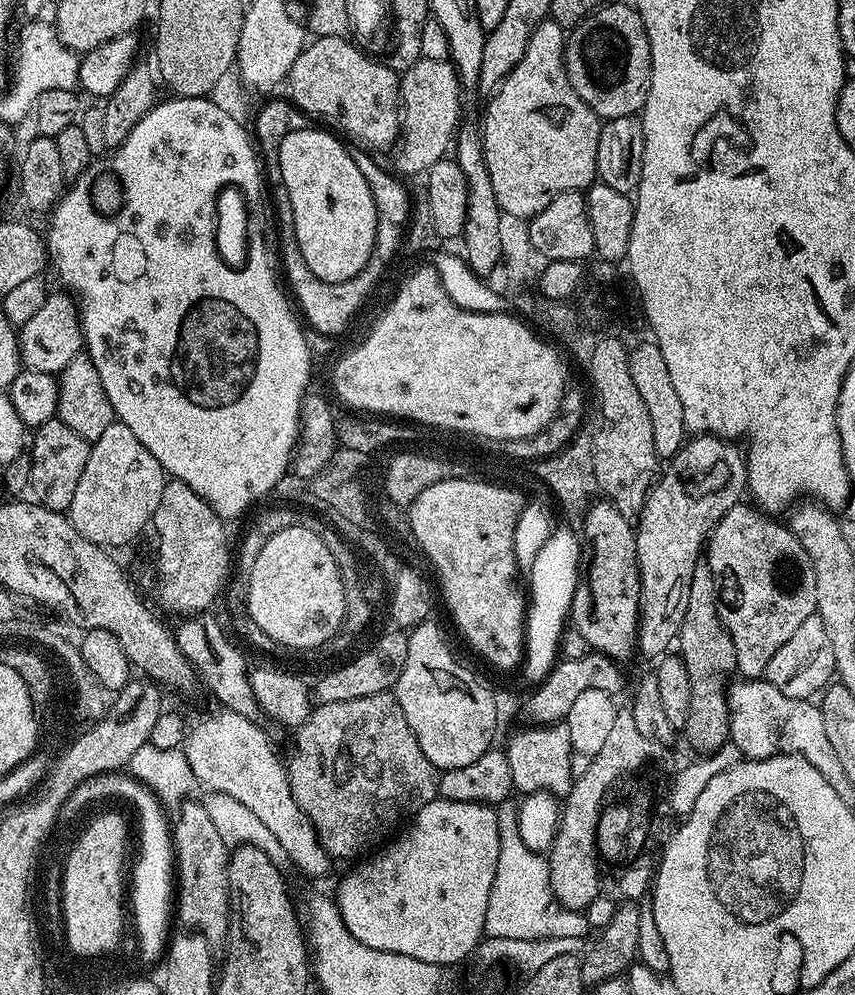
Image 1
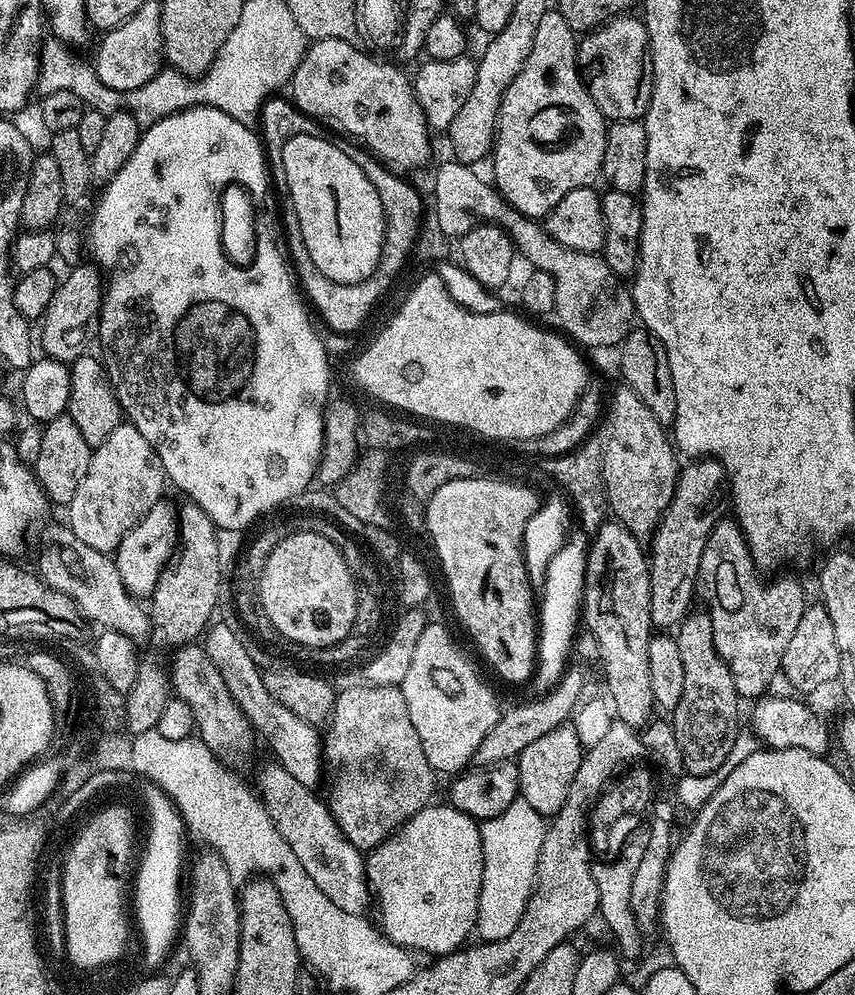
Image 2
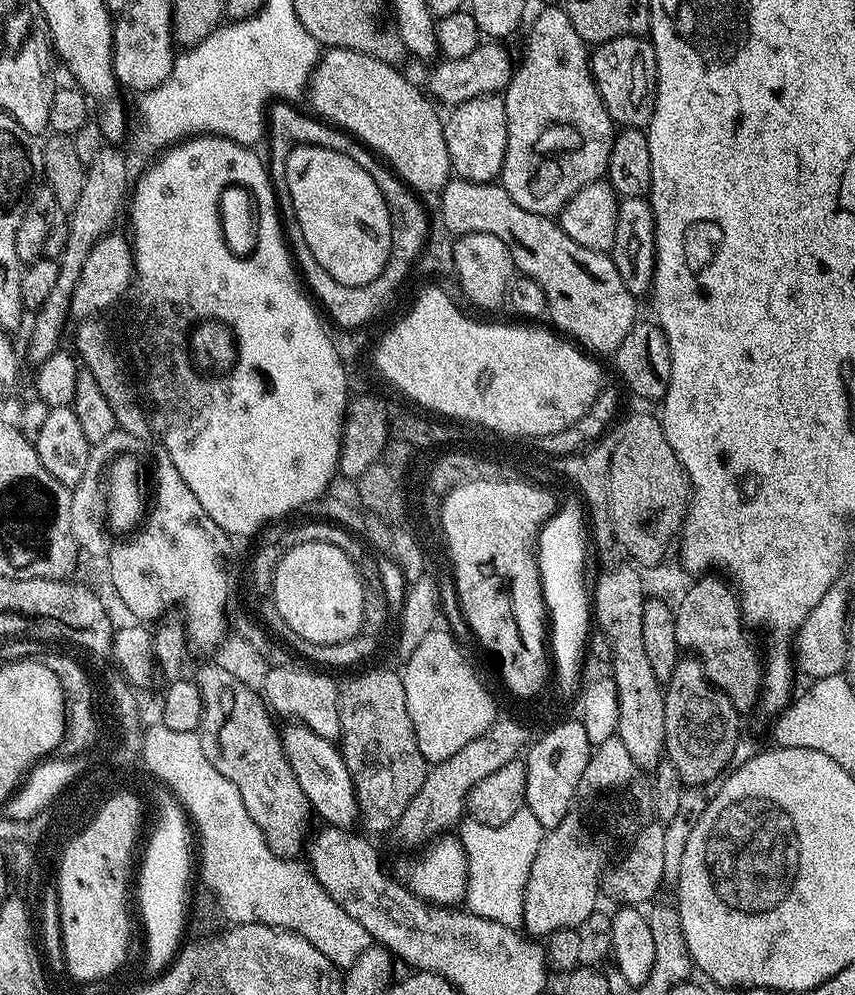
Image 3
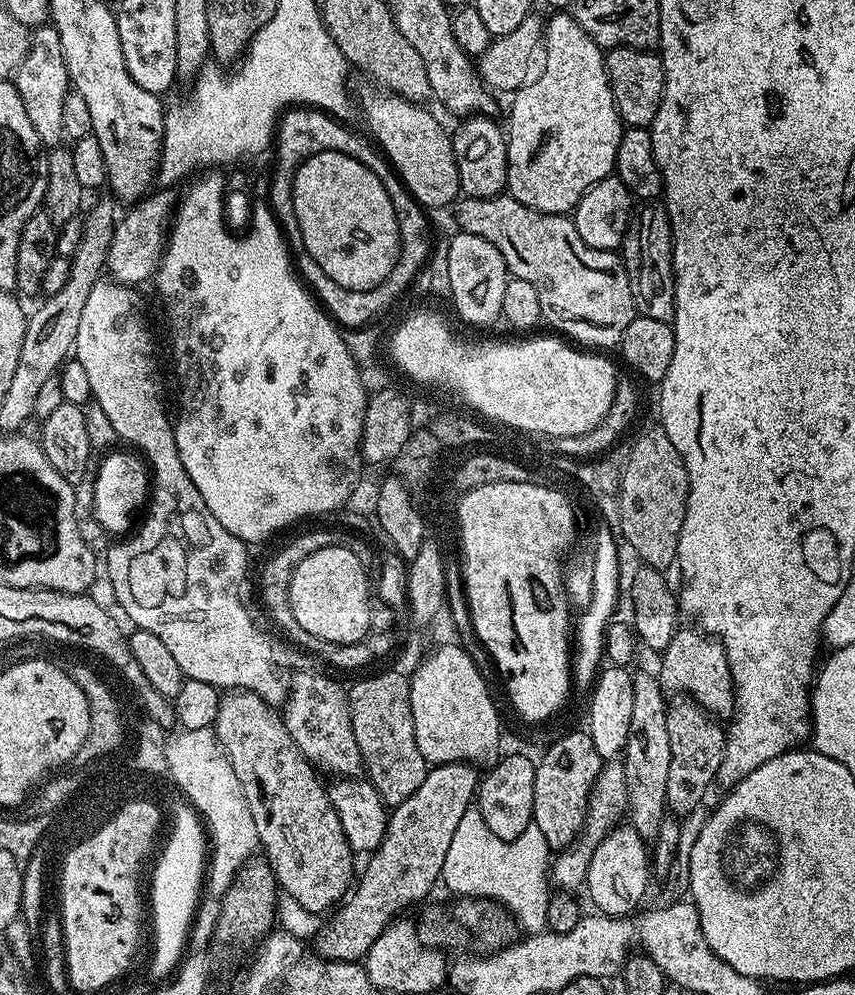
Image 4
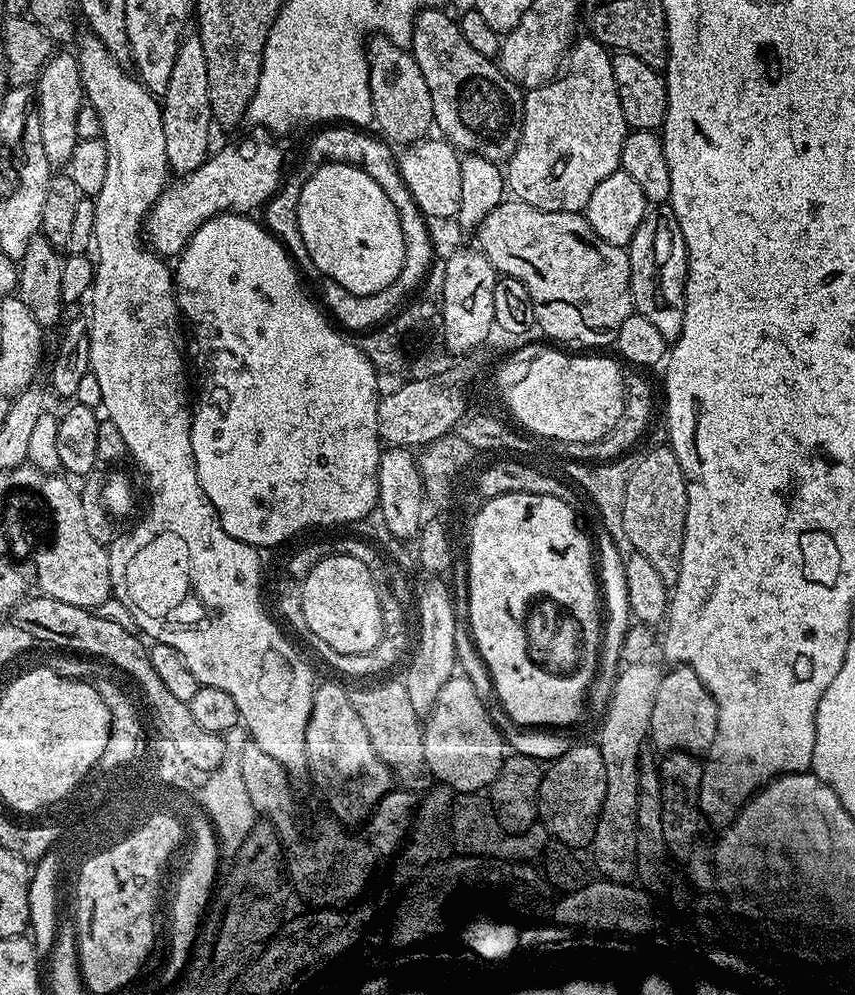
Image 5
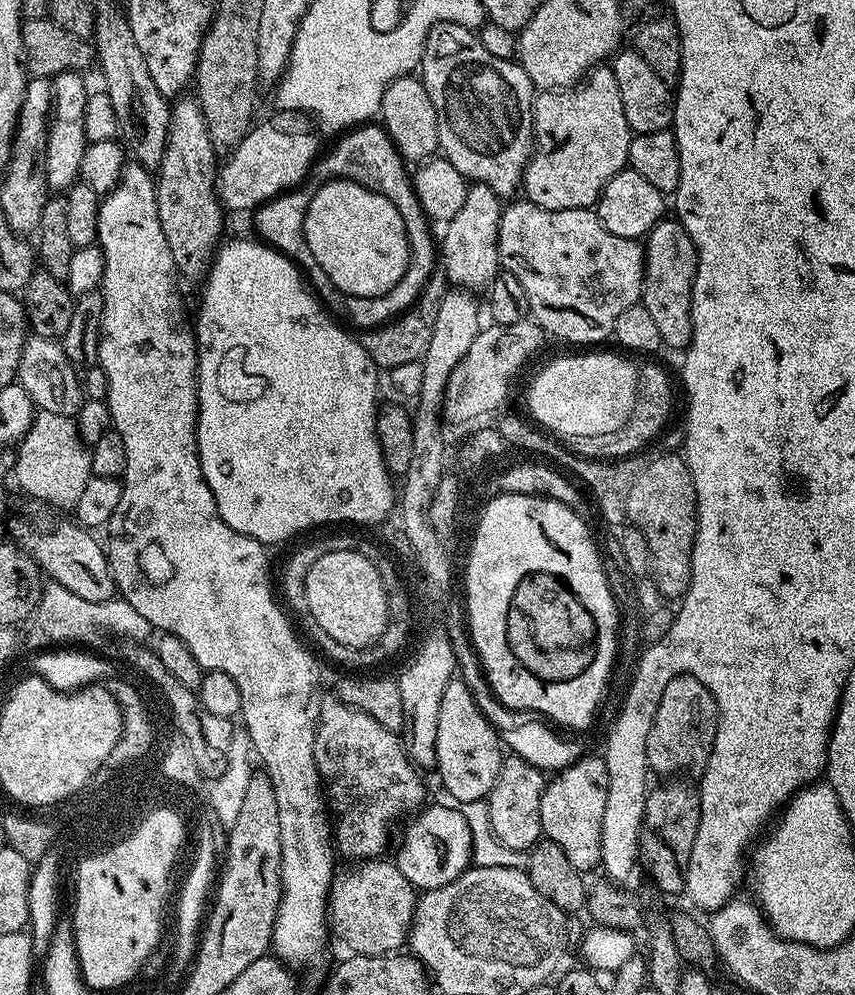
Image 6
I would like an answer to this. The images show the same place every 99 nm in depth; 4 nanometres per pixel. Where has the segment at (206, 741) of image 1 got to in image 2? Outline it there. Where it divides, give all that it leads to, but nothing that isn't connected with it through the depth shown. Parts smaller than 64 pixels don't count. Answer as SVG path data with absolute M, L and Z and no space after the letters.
M269 762L257 774L256 784L260 803L270 814L278 834L290 842L290 850L294 850L298 862L302 862L302 870L310 874L318 890L322 890L322 894L326 894L326 898L330 898L338 910L361 915L365 911L363 908L370 904L368 878L364 874L366 856L340 833L340 827L334 822L327 803L321 797L319 800L313 789L302 786L302 782L297 782L284 767L275 762Z

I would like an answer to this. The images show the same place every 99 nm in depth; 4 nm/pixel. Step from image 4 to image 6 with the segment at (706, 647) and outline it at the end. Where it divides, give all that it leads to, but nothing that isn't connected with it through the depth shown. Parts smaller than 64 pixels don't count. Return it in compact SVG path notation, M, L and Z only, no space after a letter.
M693 676L674 678L666 686L653 726L647 735L646 758L648 767L660 778L680 778L683 772L699 774L708 767L712 756L712 743L716 737L716 727L720 711L706 686Z

